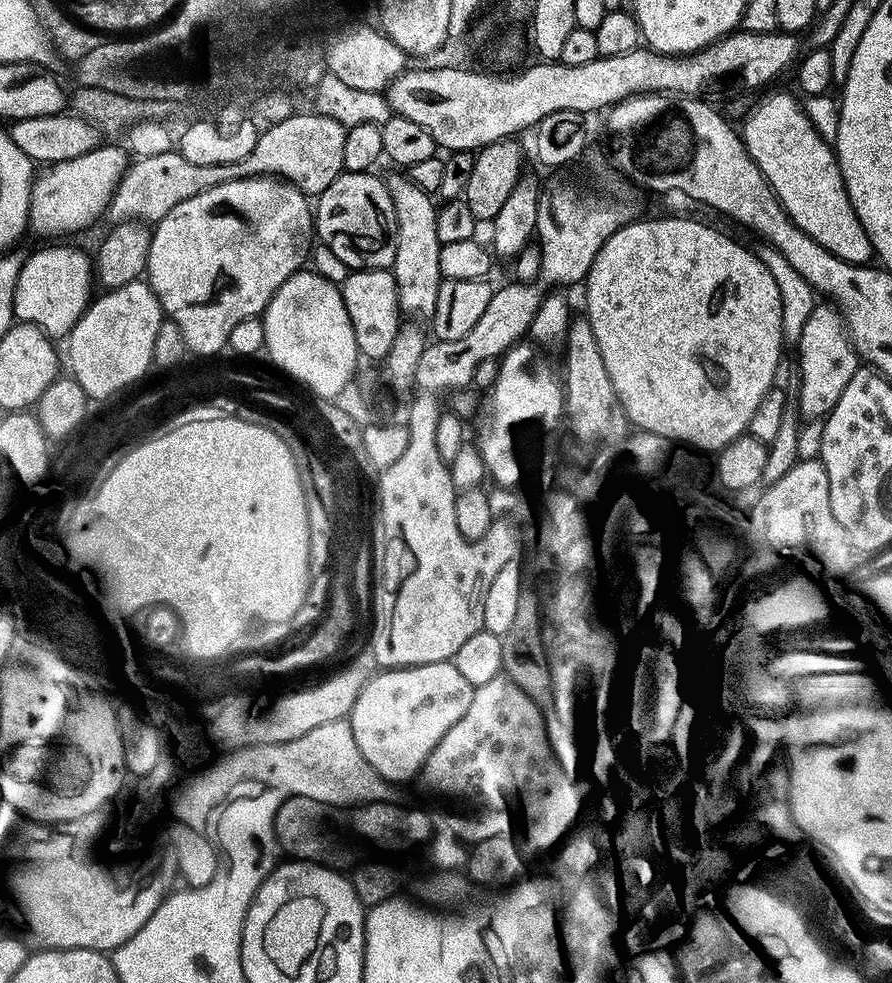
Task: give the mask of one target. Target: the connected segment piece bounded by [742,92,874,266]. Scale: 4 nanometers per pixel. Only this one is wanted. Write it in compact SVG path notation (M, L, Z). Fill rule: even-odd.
M788 92L762 97L744 120L742 139L750 158L762 170L798 230L810 234L818 246L840 260L864 266L873 259L872 243L846 194L833 145L820 137L799 99L796 101Z

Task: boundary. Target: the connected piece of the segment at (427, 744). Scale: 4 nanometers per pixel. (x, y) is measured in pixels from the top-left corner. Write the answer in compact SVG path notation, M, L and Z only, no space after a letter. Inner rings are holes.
M446 660L423 664L417 668L394 668L377 673L377 676L359 691L356 705L350 713L350 723L358 748L362 750L370 766L374 766L376 773L384 780L399 786L407 780L415 781L419 777L434 746L438 746L438 742L446 738L446 730L450 730L450 726L454 726L454 722L458 722L458 718L462 718L462 714L470 710L474 689L470 682L466 682L466 678L462 678L462 674L458 674L455 663Z

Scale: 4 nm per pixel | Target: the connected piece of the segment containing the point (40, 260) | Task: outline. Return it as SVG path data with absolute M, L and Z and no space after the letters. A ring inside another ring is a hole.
M40 248L25 259L14 290L13 314L21 324L41 328L49 338L67 337L94 299L94 264L76 248Z

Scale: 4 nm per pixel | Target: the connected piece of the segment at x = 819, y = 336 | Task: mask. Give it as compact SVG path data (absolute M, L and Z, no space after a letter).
M818 302L812 307L810 318L806 318L806 326L802 326L802 334L798 341L800 347L800 404L798 411L801 417L808 420L819 420L828 415L828 411L842 398L842 390L850 378L862 367L862 361L856 355L856 348L852 345L852 339L848 336L848 325L844 322L844 315L839 308L831 302Z

